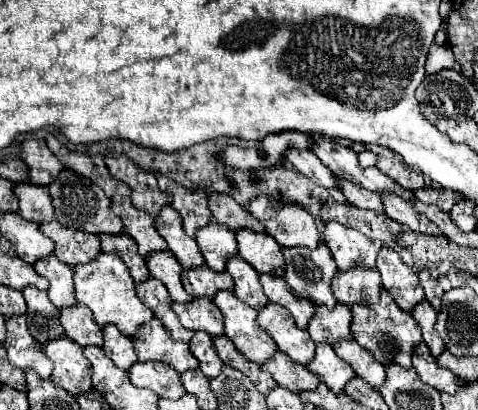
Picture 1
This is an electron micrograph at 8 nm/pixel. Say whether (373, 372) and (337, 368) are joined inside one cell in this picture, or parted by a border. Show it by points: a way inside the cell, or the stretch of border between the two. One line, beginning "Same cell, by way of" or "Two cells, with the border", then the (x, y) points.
Two cells, with the border (332, 346), (333, 351), (343, 361), (349, 363), (356, 376)

